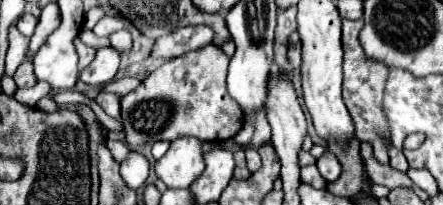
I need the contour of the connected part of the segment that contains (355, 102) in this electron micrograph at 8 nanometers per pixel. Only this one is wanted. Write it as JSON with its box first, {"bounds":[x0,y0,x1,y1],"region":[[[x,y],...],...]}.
{"bounds":[343,19,389,165],"region":[[[343,19],[343,51],[345,51],[345,61],[343,61],[343,101],[353,117],[355,123],[355,137],[359,141],[369,141],[373,145],[373,155],[381,165],[389,163],[389,155],[387,155],[387,141],[379,139],[377,129],[385,129],[385,117],[381,113],[381,97],[383,97],[383,87],[385,87],[385,73],[387,73],[387,65],[383,61],[375,61],[371,57],[367,57],[363,53],[363,47],[359,43],[359,33],[363,29],[363,19],[357,21],[349,21]]]}

